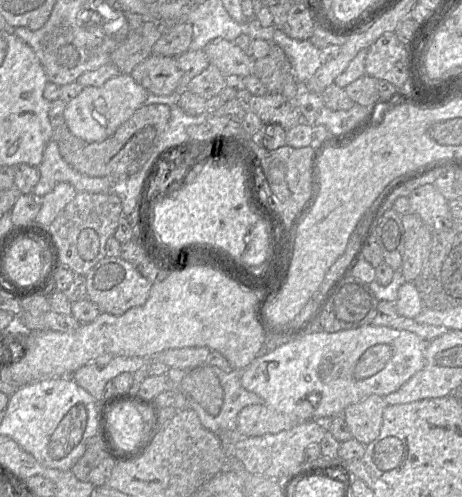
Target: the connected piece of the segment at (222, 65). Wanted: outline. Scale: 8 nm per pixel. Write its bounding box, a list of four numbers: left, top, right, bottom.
[203,38,255,77]

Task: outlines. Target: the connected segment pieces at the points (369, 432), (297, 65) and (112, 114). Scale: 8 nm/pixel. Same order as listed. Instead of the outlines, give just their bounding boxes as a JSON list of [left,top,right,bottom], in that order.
[[342,395,388,445],[271,28,322,84],[65,73,149,142]]

